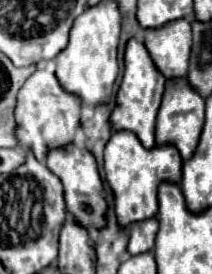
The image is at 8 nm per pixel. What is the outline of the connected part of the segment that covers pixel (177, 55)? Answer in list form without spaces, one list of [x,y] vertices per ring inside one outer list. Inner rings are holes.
[[[181,18],[155,30],[145,30],[145,48],[167,80],[187,76],[191,54],[191,24]]]

